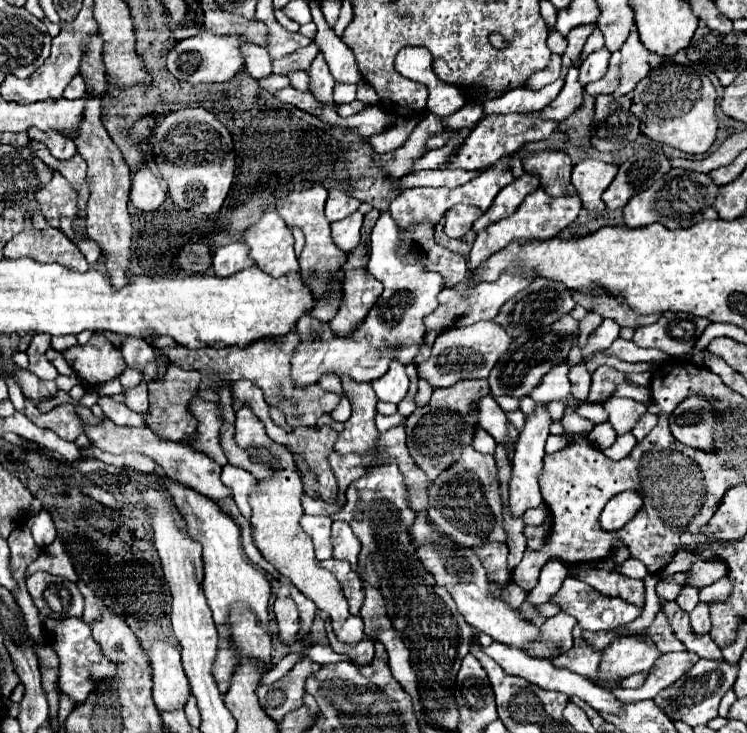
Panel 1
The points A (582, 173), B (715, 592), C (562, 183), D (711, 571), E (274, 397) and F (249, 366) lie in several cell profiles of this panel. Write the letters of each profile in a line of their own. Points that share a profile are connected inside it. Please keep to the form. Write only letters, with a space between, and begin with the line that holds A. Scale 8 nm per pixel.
A
B
C
D
E F

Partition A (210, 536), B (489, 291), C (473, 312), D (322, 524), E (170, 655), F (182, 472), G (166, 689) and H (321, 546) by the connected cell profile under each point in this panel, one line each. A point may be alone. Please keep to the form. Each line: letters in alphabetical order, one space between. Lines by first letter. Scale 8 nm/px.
A
B C
D H
E G
F

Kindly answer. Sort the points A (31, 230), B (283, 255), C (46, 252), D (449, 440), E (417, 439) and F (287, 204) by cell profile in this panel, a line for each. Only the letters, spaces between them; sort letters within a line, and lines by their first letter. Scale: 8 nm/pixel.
A C
B
D E
F

